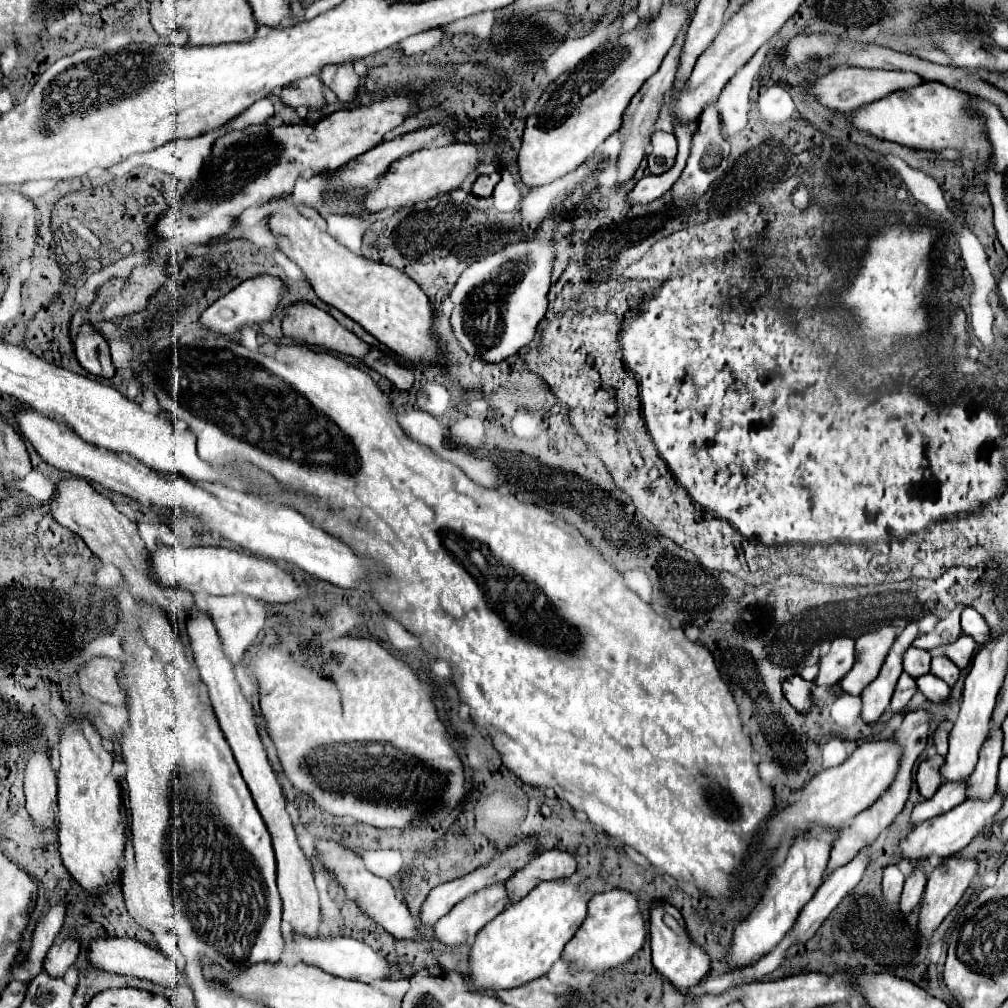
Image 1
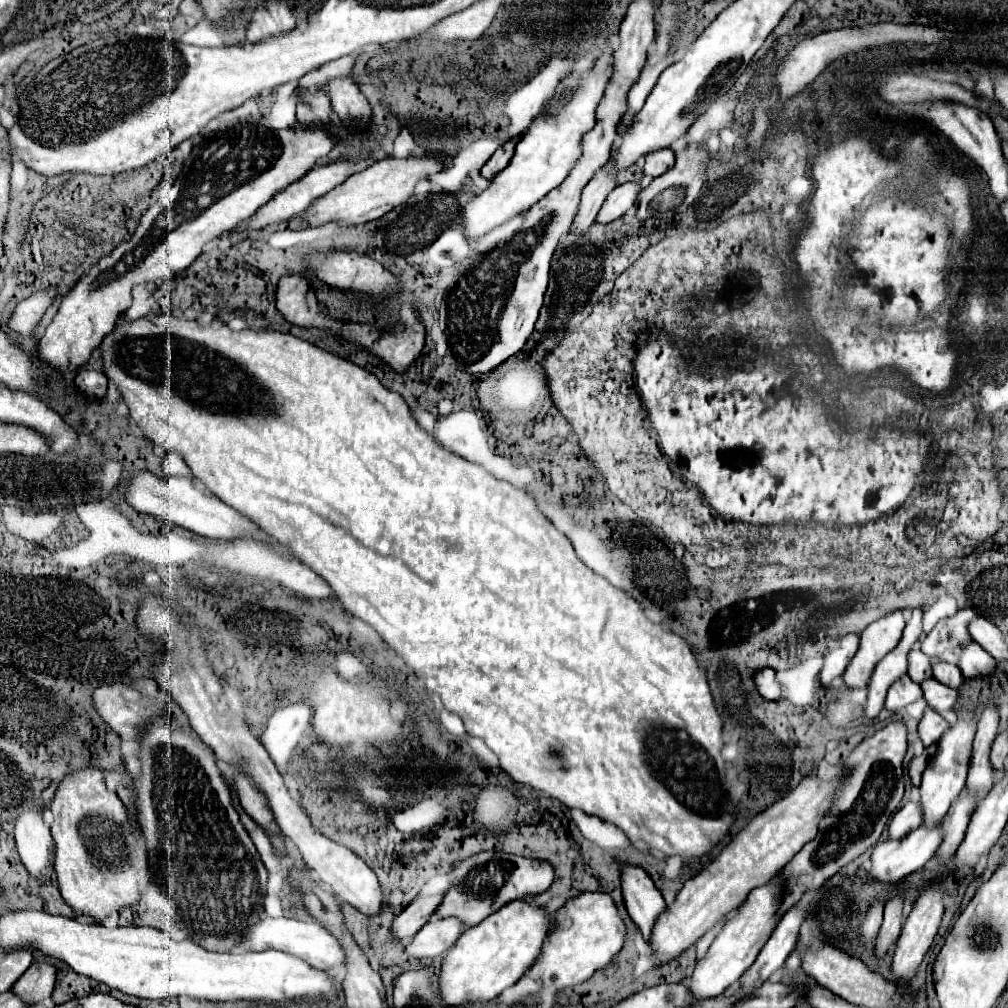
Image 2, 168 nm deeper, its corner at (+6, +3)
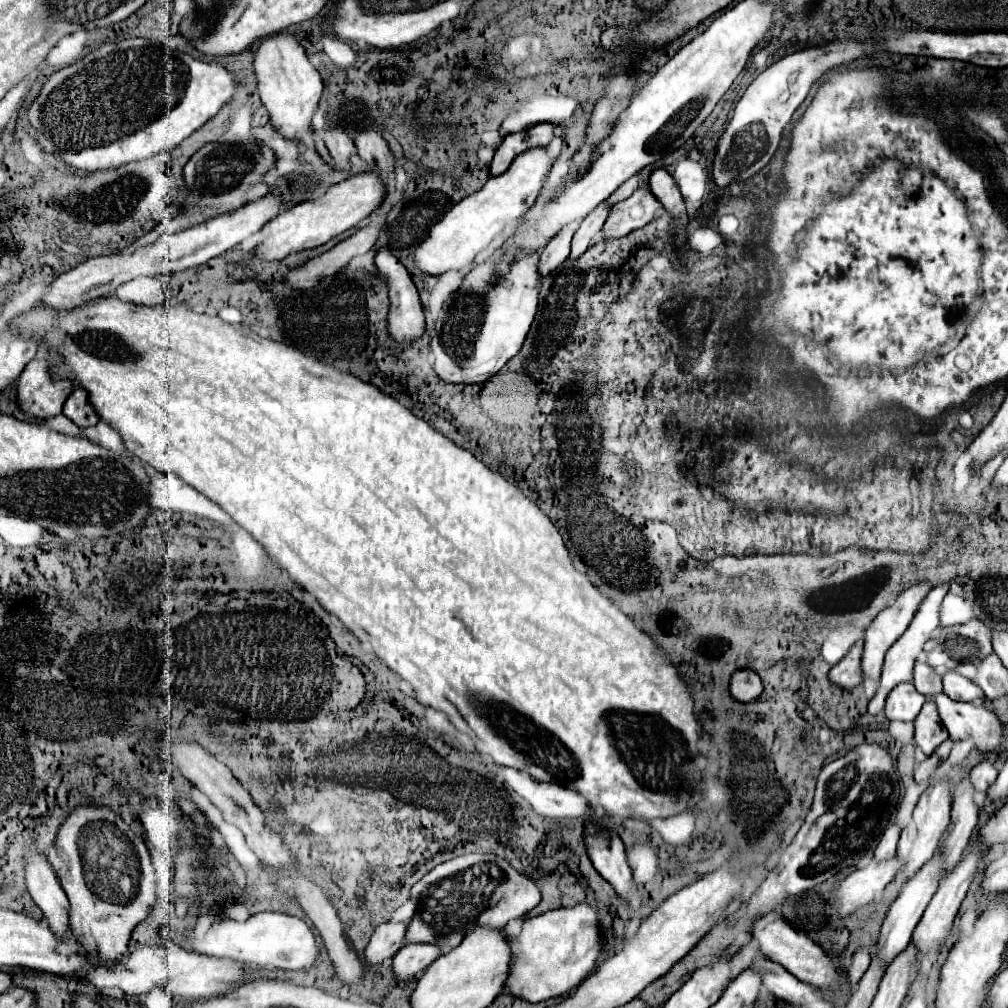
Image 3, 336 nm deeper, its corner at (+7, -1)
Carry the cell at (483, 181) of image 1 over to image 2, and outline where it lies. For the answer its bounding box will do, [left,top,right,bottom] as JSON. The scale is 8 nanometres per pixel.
[481,140,515,180]

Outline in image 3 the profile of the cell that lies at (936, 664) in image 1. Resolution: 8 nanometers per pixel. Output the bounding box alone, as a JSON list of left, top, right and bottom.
[944,674,986,702]

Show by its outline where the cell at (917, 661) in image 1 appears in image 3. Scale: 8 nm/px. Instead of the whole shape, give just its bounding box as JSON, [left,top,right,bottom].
[914,662,942,700]

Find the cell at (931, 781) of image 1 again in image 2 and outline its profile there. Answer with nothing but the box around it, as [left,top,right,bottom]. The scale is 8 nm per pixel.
[909,754,929,786]

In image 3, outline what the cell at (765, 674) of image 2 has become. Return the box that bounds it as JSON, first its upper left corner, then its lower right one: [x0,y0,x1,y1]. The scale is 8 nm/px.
[728,670,762,702]

